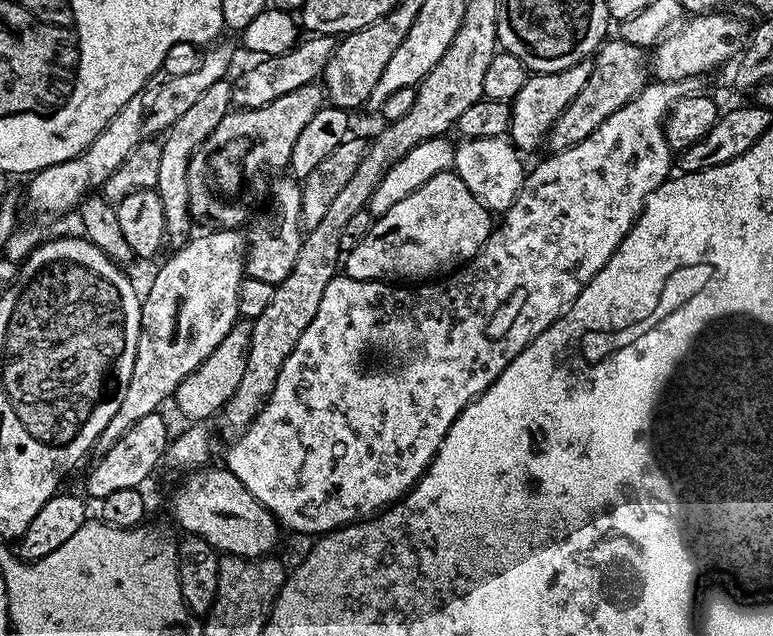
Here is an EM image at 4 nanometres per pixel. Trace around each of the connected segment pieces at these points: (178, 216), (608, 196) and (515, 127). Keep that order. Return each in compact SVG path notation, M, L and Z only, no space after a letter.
M228 78L219 80L214 82L214 86L210 86L210 90L206 90L206 94L202 94L202 98L198 98L198 102L194 102L194 106L190 106L190 110L186 110L186 114L182 114L182 118L178 118L178 122L174 122L171 128L163 133L162 162L158 169L158 182L154 191L162 198L162 214L166 214L164 235L169 241L183 241L193 231L191 228L192 224L194 225L194 217L192 207L188 205L190 158L197 146L211 134L214 126L218 126L218 122L222 122L222 118L228 116L232 107L232 80Z
M695 79L649 82L630 103L622 106L622 110L614 110L614 114L610 114L610 118L606 118L606 122L602 122L602 126L598 126L598 130L594 130L590 138L578 142L578 146L545 155L545 160L533 172L531 169L525 175L522 190L518 190L514 202L499 217L478 254L447 278L439 282L420 282L415 286L397 286L382 280L359 280L350 278L347 274L338 274L332 279L330 286L326 286L326 291L322 293L322 303L318 306L314 322L310 322L310 326L302 330L298 346L294 346L290 358L282 362L278 382L274 382L274 390L264 403L264 408L249 422L247 428L235 437L236 441L228 448L228 471L234 474L234 478L238 478L238 482L242 482L242 486L246 486L246 490L250 490L250 494L254 494L254 498L258 498L258 502L262 502L262 506L266 506L277 524L287 531L289 528L292 532L323 534L367 520L376 513L383 512L389 504L403 500L405 494L420 481L422 474L427 472L434 454L442 446L458 414L462 414L467 404L471 404L496 381L498 374L502 374L502 370L510 366L510 362L514 362L518 354L522 354L522 350L535 336L542 334L542 330L549 328L564 313L564 309L571 306L573 300L578 298L578 294L590 282L590 278L594 278L594 274L598 274L598 270L602 270L602 266L610 262L610 254L618 250L622 238L626 238L626 234L640 217L648 195L658 190L664 180L669 179L673 171L672 164L674 168L674 153L666 142L664 120L668 117L668 111L683 96L697 91L696 84Z
M586 59L570 66L561 72L541 72L529 75L528 80L518 90L516 97L510 101L512 106L512 127L510 139L521 153L532 152L536 147L545 143L548 131L554 126L554 122L578 98L578 90L586 86L586 78L592 73L592 60Z

